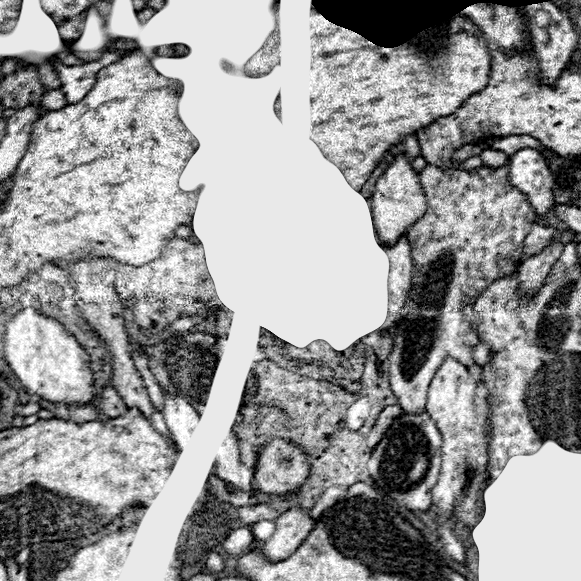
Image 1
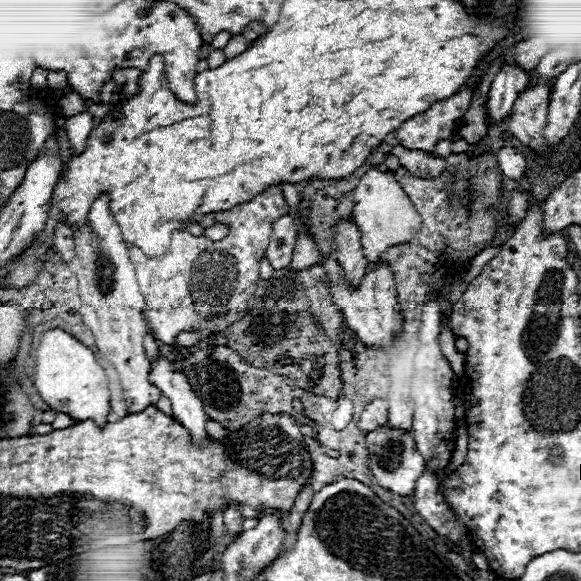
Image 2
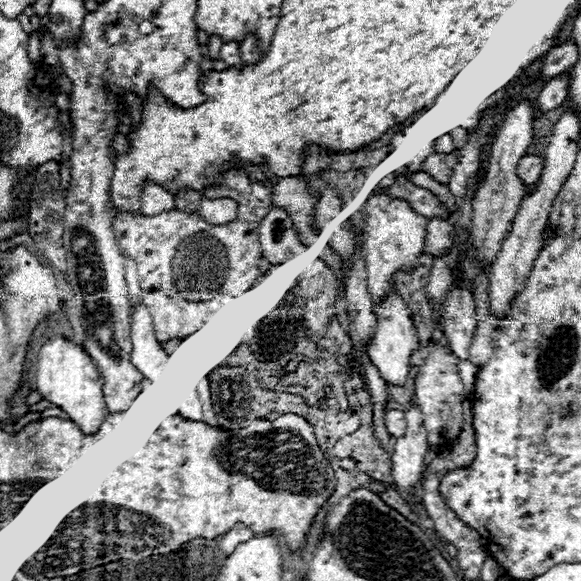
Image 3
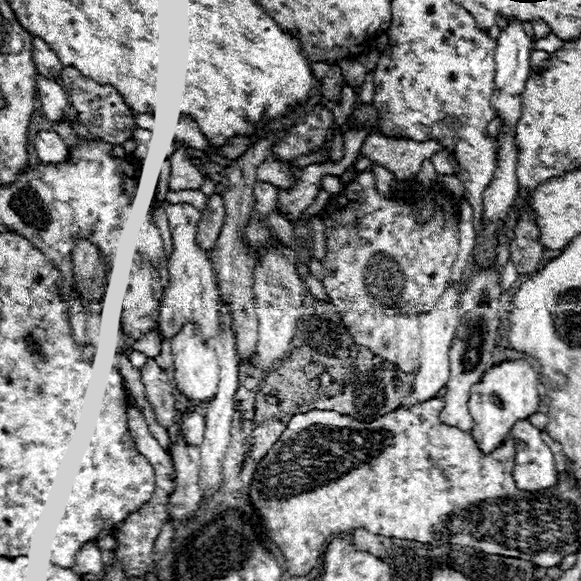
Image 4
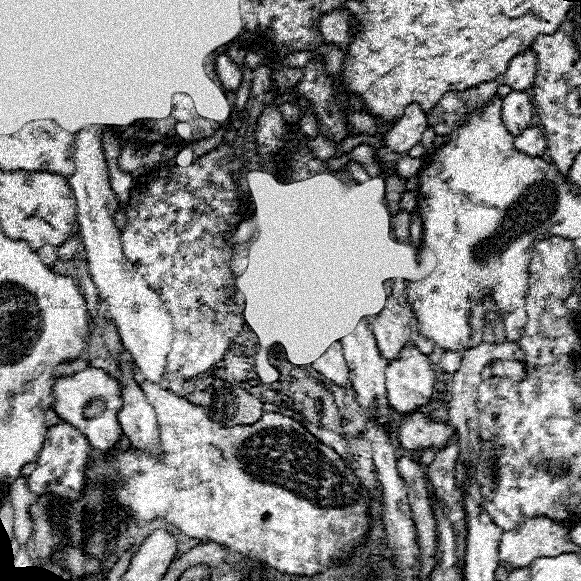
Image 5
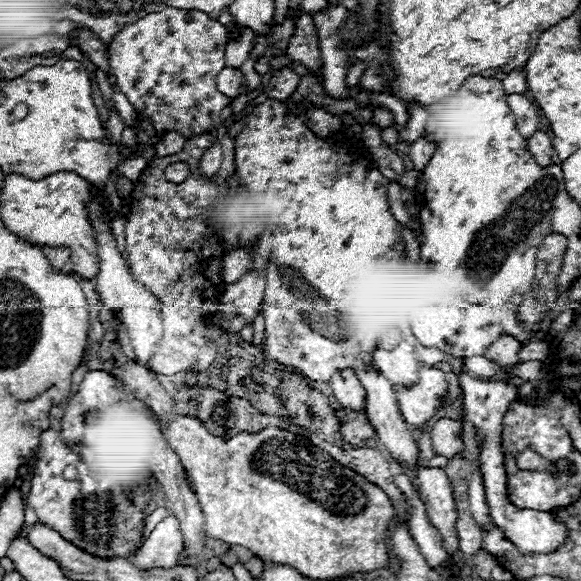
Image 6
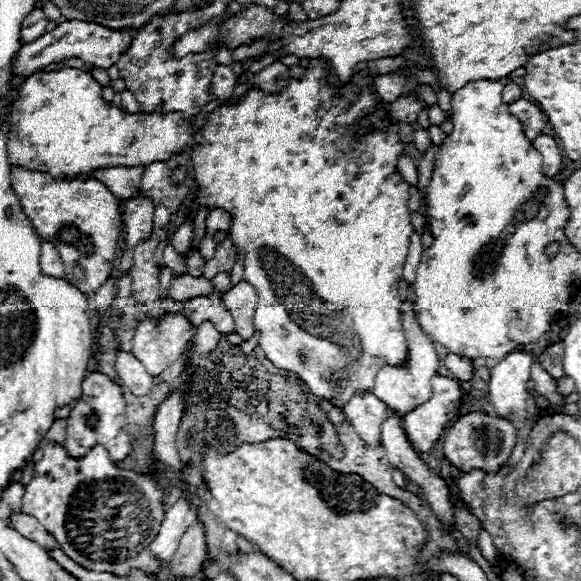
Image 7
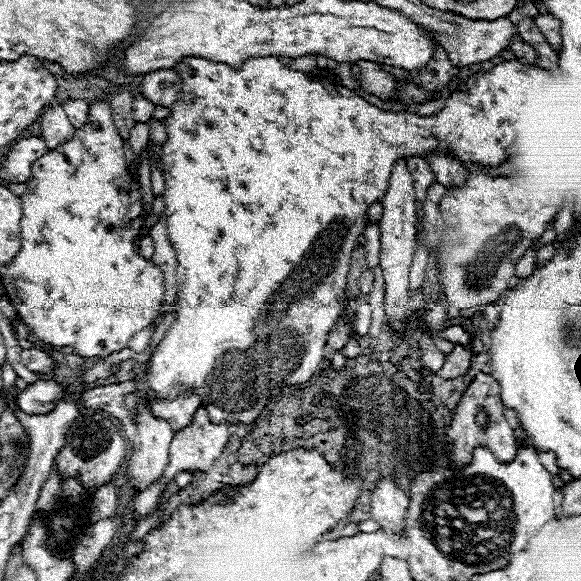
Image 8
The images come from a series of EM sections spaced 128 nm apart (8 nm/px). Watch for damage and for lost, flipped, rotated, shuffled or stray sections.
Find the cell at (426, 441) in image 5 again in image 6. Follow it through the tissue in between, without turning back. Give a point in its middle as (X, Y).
(444, 437)

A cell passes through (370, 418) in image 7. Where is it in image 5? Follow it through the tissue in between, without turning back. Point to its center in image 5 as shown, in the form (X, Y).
(330, 363)

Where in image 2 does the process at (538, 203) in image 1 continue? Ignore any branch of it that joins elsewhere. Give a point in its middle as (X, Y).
(513, 163)

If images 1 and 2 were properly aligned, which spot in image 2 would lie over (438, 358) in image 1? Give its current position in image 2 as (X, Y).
(420, 354)

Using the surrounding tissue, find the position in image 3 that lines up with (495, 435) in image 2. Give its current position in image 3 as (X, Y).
(507, 446)

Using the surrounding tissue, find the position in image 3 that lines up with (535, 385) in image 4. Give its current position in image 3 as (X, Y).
(44, 375)

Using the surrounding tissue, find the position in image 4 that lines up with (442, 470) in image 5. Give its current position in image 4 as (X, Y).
(152, 473)

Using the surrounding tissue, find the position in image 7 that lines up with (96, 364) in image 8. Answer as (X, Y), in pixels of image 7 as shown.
(484, 364)

